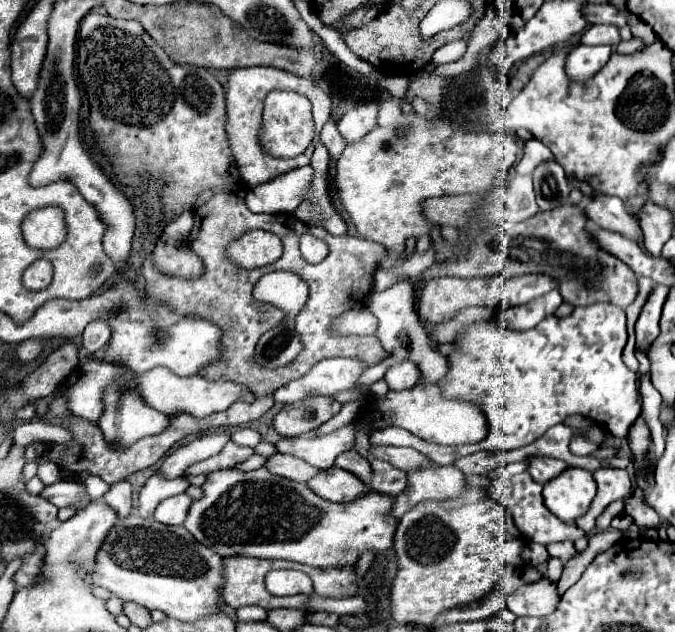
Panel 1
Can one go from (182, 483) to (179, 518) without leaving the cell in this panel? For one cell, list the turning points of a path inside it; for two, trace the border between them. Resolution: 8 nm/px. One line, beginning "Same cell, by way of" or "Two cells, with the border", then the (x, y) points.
Two cells, with the border (154, 517), (154, 513), (157, 509), (157, 506), (163, 500), (176, 496), (180, 493), (186, 493)

